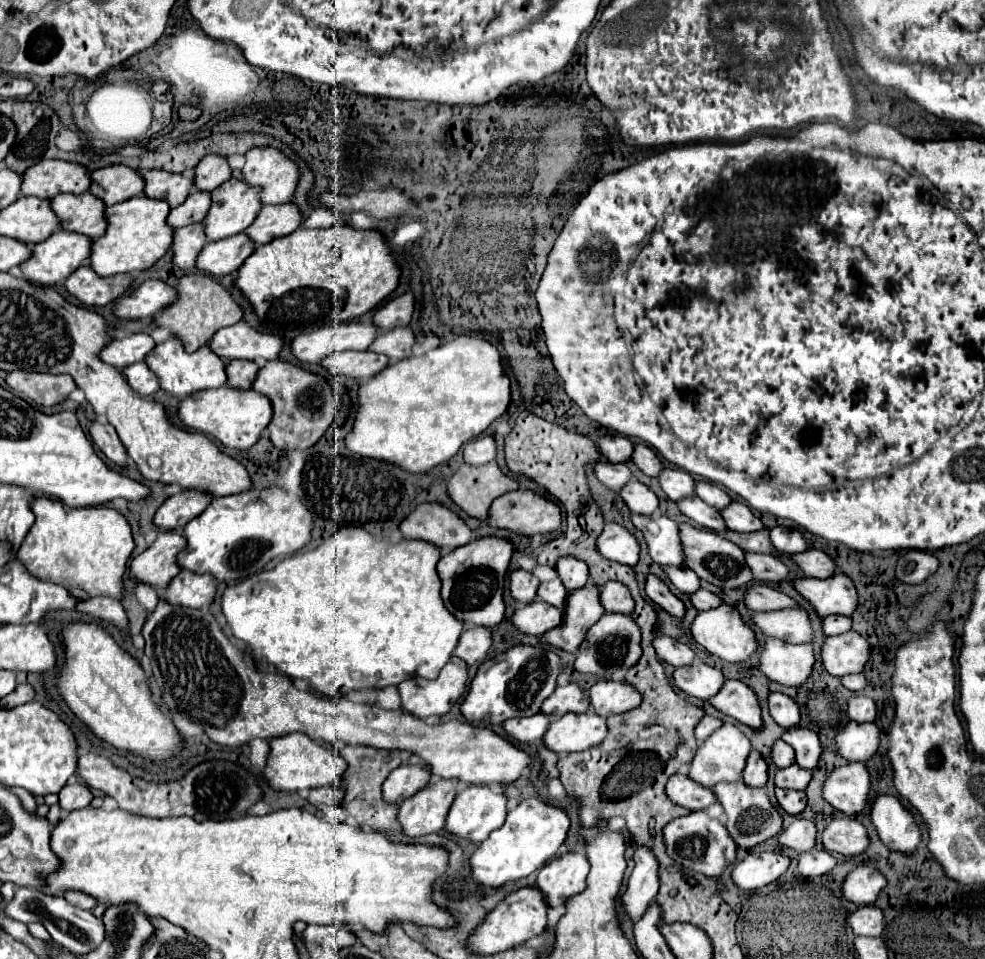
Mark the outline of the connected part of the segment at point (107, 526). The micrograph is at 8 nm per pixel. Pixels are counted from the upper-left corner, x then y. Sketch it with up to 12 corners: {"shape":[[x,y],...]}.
{"shape":[[30,504],[16,558],[76,600],[122,596],[134,550],[108,506]]}

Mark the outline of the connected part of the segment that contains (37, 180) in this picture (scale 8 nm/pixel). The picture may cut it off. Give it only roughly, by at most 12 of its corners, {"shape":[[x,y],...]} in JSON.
{"shape":[[42,160],[22,174],[24,196],[82,194],[80,164]]}

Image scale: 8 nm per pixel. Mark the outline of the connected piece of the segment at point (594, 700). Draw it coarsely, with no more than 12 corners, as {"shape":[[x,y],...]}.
{"shape":[[602,680],[590,688],[598,716],[624,714],[642,702],[626,682]]}

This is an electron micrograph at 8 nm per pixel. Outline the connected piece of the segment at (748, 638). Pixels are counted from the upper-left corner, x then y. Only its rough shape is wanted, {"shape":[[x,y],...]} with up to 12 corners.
{"shape":[[728,604],[698,612],[690,632],[710,654],[744,662],[758,650]]}

